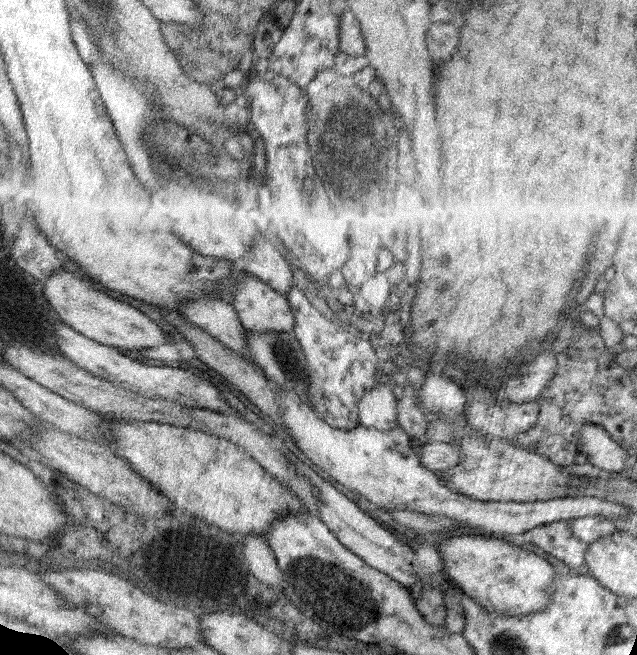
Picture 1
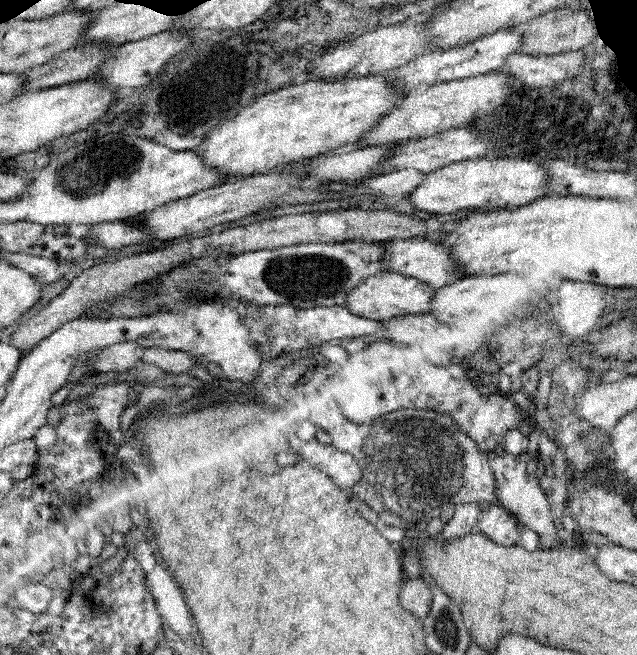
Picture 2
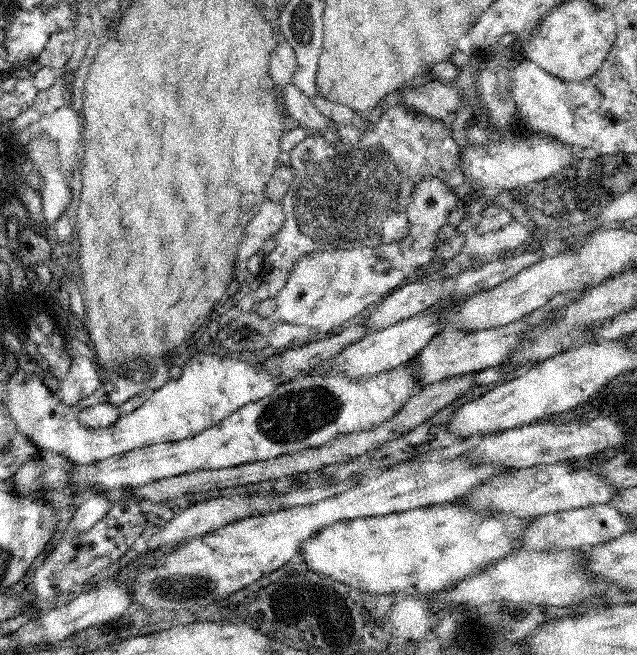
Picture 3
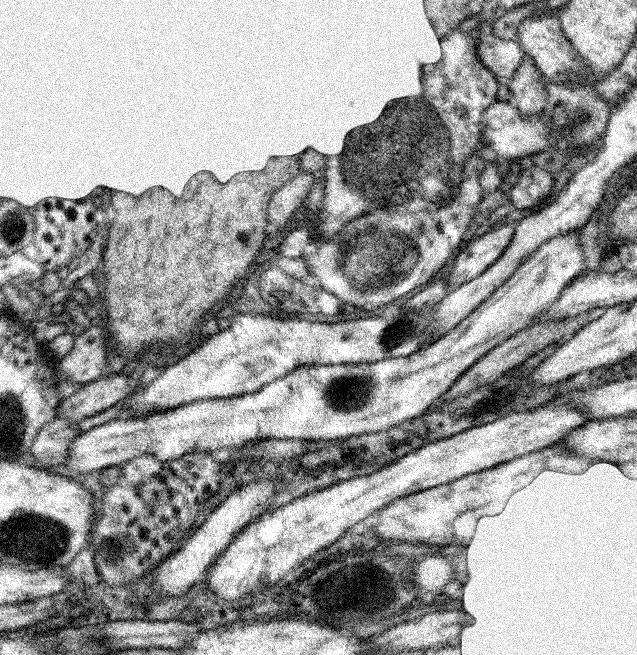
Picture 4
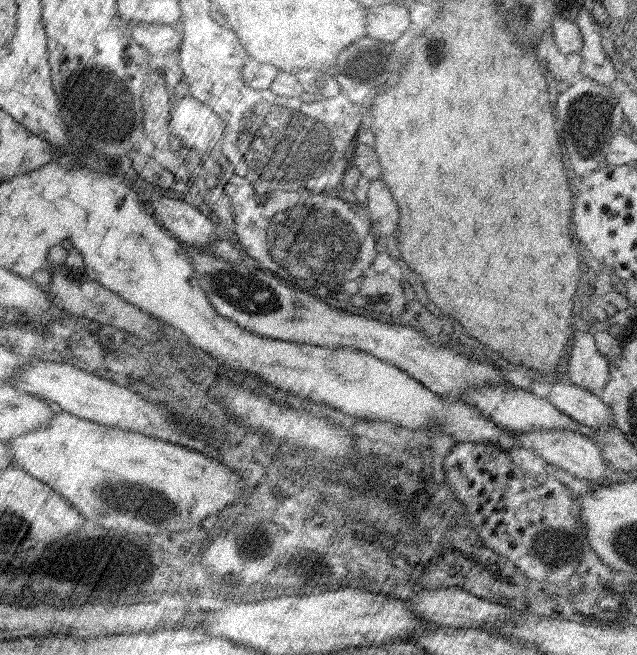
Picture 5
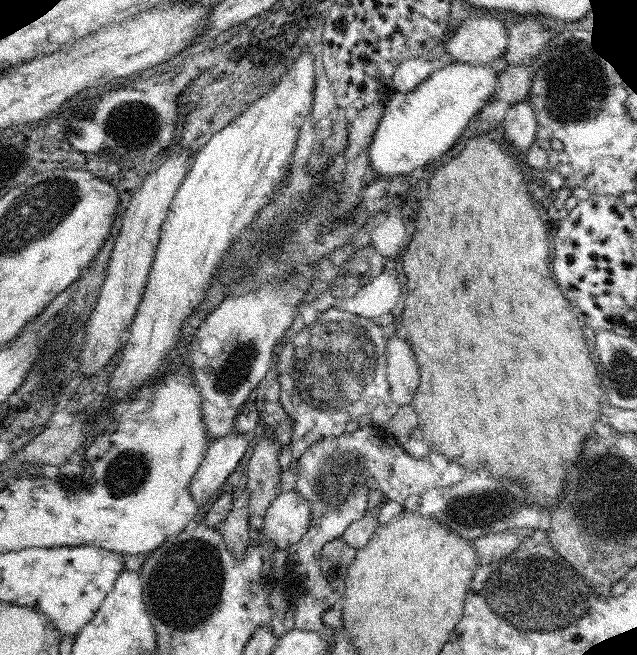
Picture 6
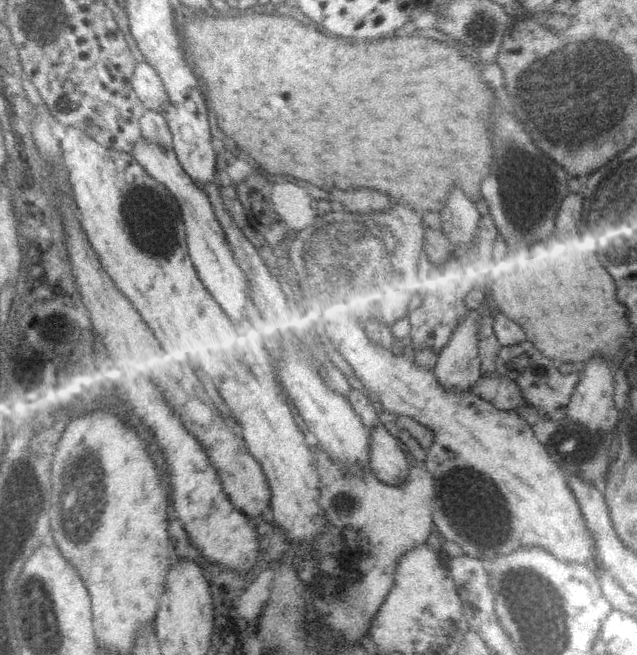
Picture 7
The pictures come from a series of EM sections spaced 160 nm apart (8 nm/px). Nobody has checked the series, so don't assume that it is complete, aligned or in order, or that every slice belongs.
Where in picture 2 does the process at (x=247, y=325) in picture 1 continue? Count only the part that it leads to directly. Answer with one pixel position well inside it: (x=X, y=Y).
(x=388, y=293)

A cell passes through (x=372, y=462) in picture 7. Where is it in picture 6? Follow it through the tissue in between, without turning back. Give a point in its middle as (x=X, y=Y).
(x=223, y=455)

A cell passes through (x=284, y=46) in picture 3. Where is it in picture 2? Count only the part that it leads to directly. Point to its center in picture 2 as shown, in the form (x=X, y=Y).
(x=417, y=594)

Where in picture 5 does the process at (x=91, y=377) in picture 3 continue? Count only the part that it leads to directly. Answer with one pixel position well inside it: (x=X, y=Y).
(x=587, y=370)

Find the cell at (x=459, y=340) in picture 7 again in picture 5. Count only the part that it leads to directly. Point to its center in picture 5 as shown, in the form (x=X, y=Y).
(x=197, y=126)

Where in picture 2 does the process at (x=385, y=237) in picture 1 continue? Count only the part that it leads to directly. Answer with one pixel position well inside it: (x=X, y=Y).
(x=344, y=469)

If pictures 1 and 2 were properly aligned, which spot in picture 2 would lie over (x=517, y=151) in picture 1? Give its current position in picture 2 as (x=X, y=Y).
(x=310, y=581)

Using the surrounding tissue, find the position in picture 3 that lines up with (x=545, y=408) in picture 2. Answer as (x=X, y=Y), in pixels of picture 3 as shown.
(x=500, y=178)

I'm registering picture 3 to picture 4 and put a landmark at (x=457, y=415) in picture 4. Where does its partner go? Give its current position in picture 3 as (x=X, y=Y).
(x=423, y=430)

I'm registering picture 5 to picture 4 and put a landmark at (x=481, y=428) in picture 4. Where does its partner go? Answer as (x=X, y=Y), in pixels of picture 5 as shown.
(x=161, y=399)

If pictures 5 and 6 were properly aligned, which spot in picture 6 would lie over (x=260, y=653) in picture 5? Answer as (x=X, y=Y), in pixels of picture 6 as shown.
(x=83, y=31)

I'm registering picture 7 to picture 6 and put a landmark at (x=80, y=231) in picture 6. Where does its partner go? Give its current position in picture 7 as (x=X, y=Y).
(x=129, y=438)

